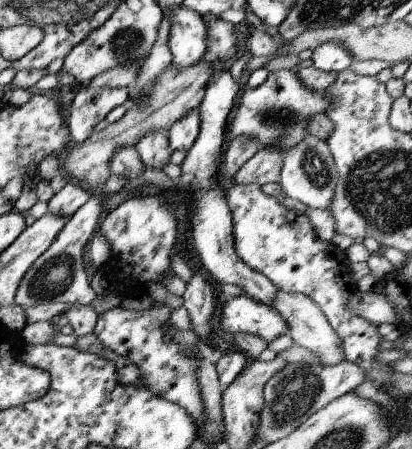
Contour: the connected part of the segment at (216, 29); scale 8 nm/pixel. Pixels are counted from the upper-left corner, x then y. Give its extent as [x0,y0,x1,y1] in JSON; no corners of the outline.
[176,16,276,308]

